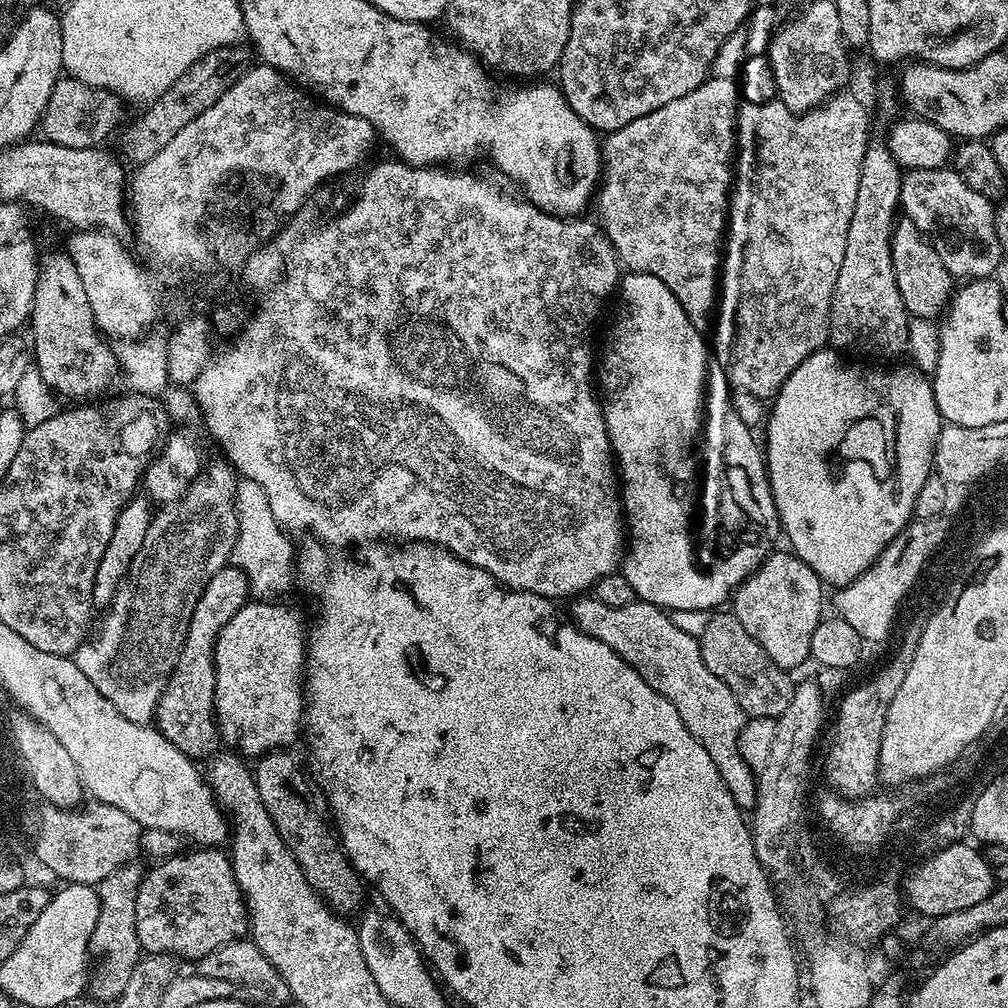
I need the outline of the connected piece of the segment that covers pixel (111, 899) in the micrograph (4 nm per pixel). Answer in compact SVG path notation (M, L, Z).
M139 863L124 864L114 874L110 874L105 880L100 881L98 891L100 893L100 910L98 922L94 924L94 934L88 943L91 955L100 959L100 965L95 965L90 976L90 996L93 1001L115 1002L120 999L126 990L126 984L134 974L137 964L142 959L142 949L138 942L138 930L136 929L136 899L140 883L143 881L145 869L139 868Z

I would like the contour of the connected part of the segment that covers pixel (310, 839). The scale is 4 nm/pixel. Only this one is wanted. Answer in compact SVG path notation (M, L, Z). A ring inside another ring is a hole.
M288 750L267 752L255 761L254 775L258 798L262 798L266 814L270 814L274 826L278 826L282 840L294 854L298 866L302 866L302 874L306 874L310 886L314 886L314 890L334 912L359 913L365 907L365 881L344 855L339 839L328 829L328 824L324 821L315 798L312 797L312 788L308 785L299 762L290 753Z

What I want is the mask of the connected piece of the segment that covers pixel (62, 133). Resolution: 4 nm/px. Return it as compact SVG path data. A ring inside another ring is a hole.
M61 78L56 81L50 94L50 102L46 102L46 110L42 117L42 132L44 128L43 135L58 146L95 148L103 145L104 139L121 127L120 119L124 116L124 107L125 101L114 92L95 88L81 80Z

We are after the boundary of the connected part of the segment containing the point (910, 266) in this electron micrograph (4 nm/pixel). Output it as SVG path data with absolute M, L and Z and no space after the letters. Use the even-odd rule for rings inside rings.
M897 219L896 226L892 229L892 257L894 278L898 282L898 292L902 294L902 302L909 317L935 321L947 309L954 295L954 277L950 270L946 270L942 258L938 258L927 236L918 230L912 220Z

